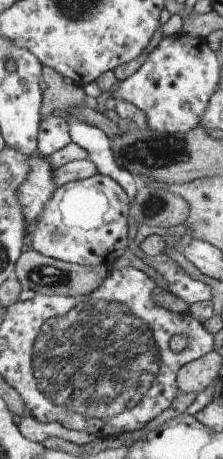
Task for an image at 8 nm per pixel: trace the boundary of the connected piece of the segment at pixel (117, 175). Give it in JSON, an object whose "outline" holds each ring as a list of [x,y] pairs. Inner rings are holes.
{"outline":[[[72,116],[69,123],[71,143],[75,143],[89,154],[88,159],[95,163],[99,174],[112,178],[122,188],[129,192],[129,198],[137,196],[136,180],[134,176],[115,162],[109,137],[97,127],[80,121]]]}

